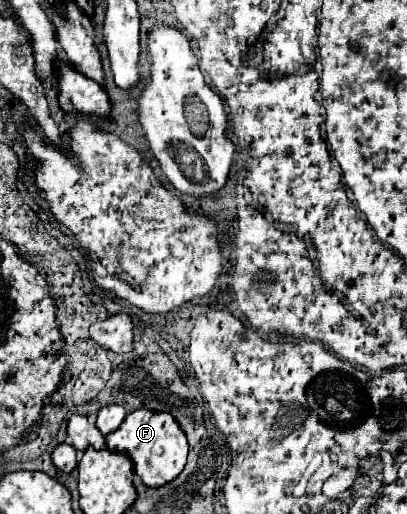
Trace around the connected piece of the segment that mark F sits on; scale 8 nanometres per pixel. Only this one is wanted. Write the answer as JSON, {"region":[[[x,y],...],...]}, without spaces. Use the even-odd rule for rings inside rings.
{"region":[[[108,404],[108,406],[100,408],[96,426],[106,436],[106,446],[108,448],[128,454],[128,458],[134,464],[134,474],[150,488],[158,488],[158,486],[164,486],[164,484],[172,482],[182,472],[182,468],[186,464],[186,456],[188,456],[186,434],[180,428],[180,424],[168,412],[134,410],[132,414],[126,416],[126,410],[122,406]],[[110,432],[114,432],[114,434],[110,434]]]}

